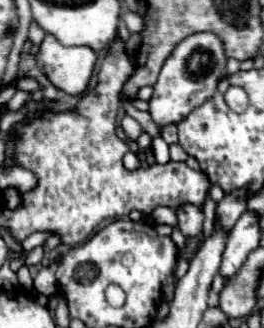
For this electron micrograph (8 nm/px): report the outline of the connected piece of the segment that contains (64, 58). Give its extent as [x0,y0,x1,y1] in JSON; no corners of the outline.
[37,34,97,96]

